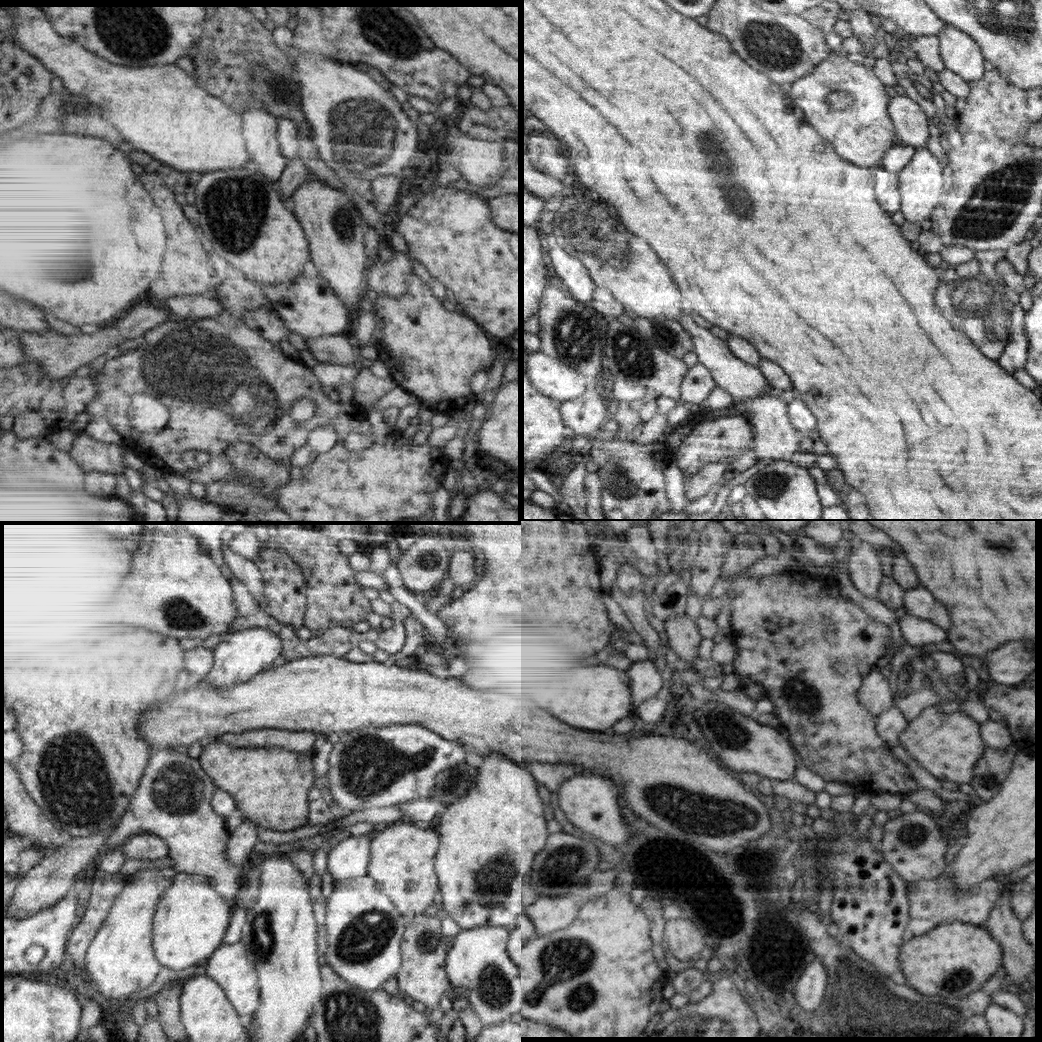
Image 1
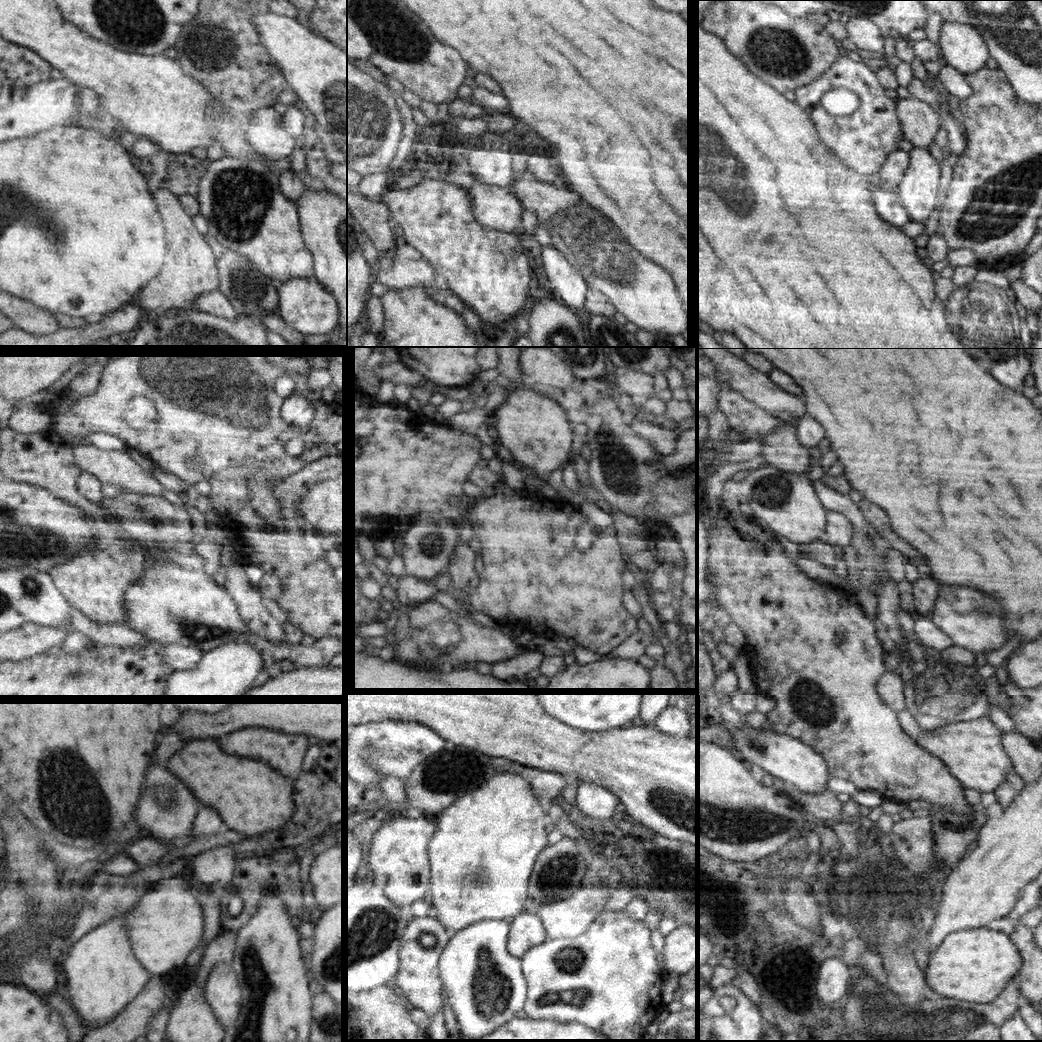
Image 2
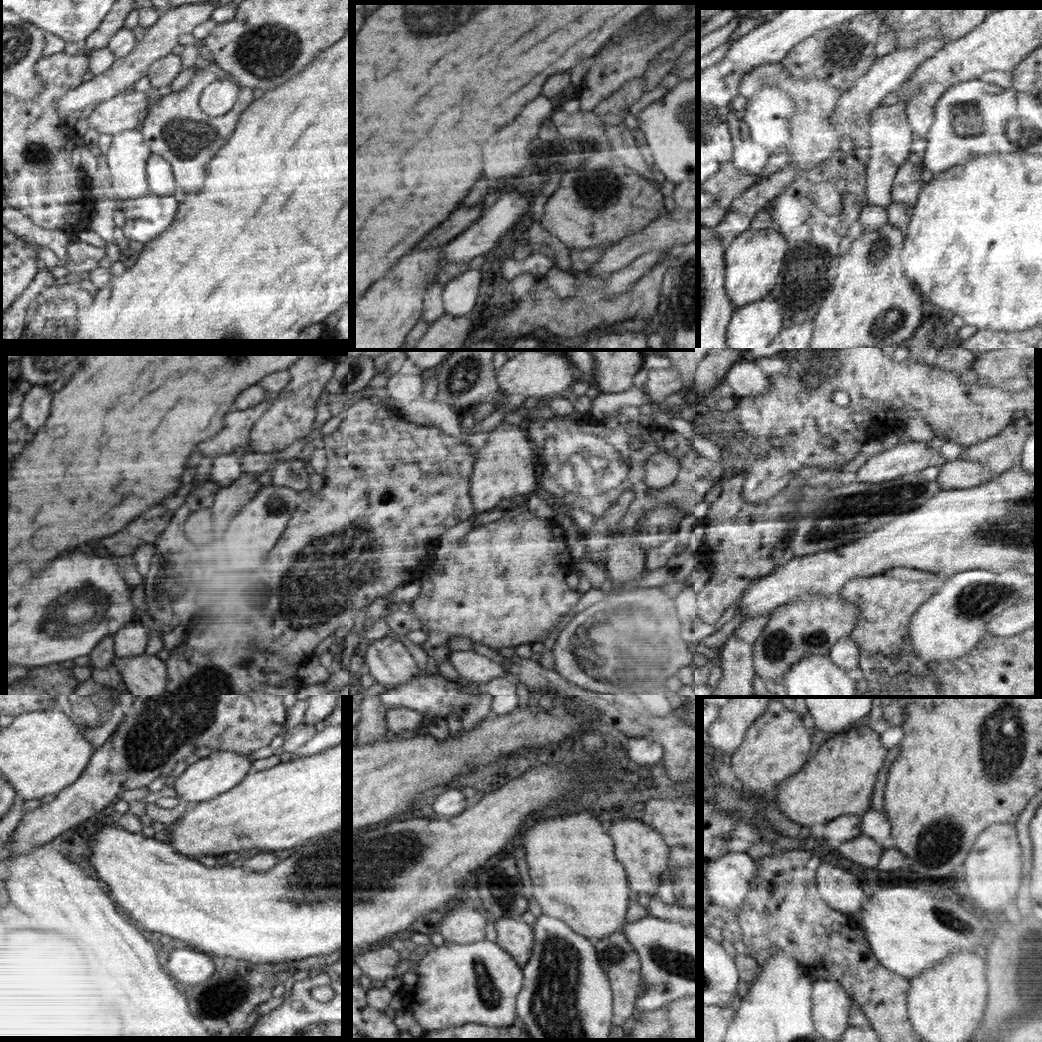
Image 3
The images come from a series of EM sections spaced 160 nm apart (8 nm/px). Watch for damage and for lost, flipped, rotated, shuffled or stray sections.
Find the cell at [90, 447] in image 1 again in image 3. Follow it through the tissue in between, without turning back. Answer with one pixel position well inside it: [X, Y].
[909, 458]

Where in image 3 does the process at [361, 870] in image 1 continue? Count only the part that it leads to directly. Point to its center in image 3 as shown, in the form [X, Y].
[730, 880]

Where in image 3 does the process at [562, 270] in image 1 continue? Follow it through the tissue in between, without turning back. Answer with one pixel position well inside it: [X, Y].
[460, 295]

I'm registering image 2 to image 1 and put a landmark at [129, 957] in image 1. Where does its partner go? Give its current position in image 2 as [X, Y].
[119, 962]

